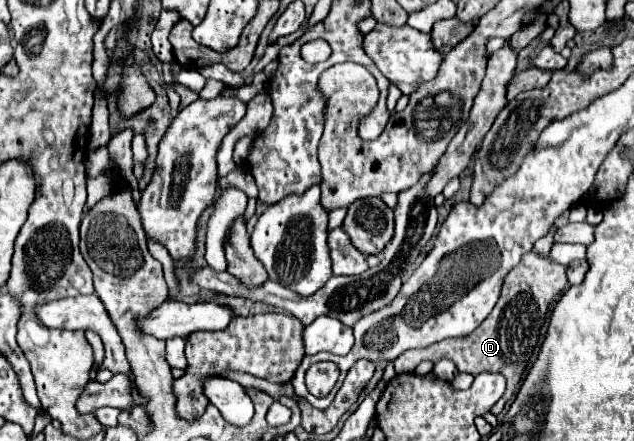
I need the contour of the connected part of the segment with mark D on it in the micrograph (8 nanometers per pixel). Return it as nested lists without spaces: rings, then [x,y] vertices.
[[[533,251],[527,253],[521,263],[505,277],[501,297],[495,305],[495,309],[489,313],[489,317],[467,337],[463,339],[443,339],[431,347],[423,349],[409,349],[401,353],[393,363],[397,373],[411,373],[423,359],[439,361],[439,359],[451,359],[461,373],[501,373],[507,379],[507,391],[505,395],[492,407],[491,413],[498,415],[505,407],[509,399],[513,399],[521,387],[523,373],[535,363],[539,347],[541,347],[541,331],[545,327],[549,305],[555,303],[563,291],[569,287],[567,281],[567,269],[559,263],[553,263],[549,259],[537,257]]]

